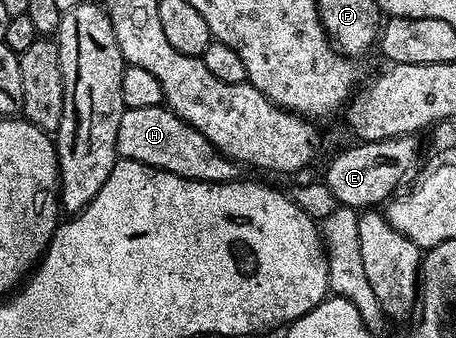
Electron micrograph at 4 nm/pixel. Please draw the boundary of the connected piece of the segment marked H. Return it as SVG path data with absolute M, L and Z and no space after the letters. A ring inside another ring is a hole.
M166 105L153 108L126 109L117 129L116 155L128 158L165 172L173 172L189 180L202 182L233 182L240 177L240 163L227 158L197 128L193 128L181 116L177 116Z

